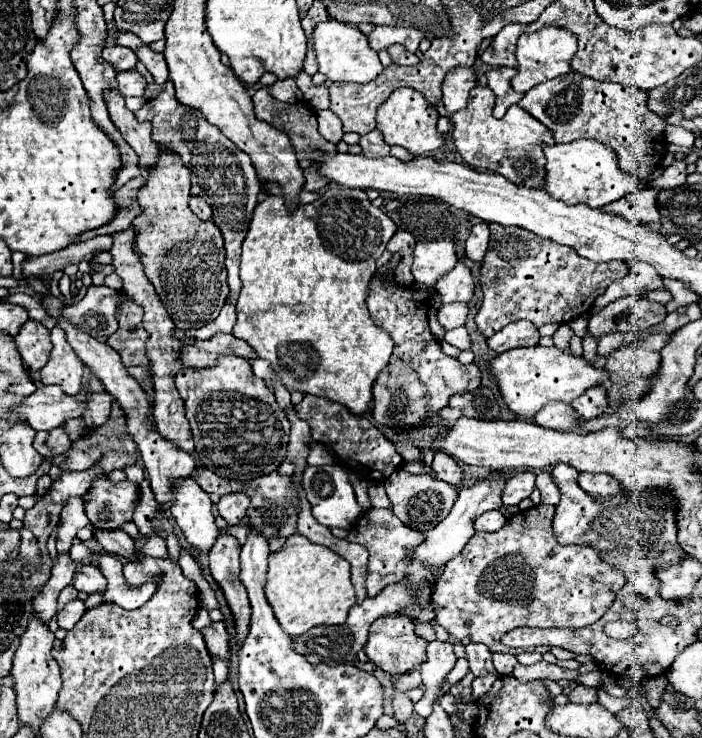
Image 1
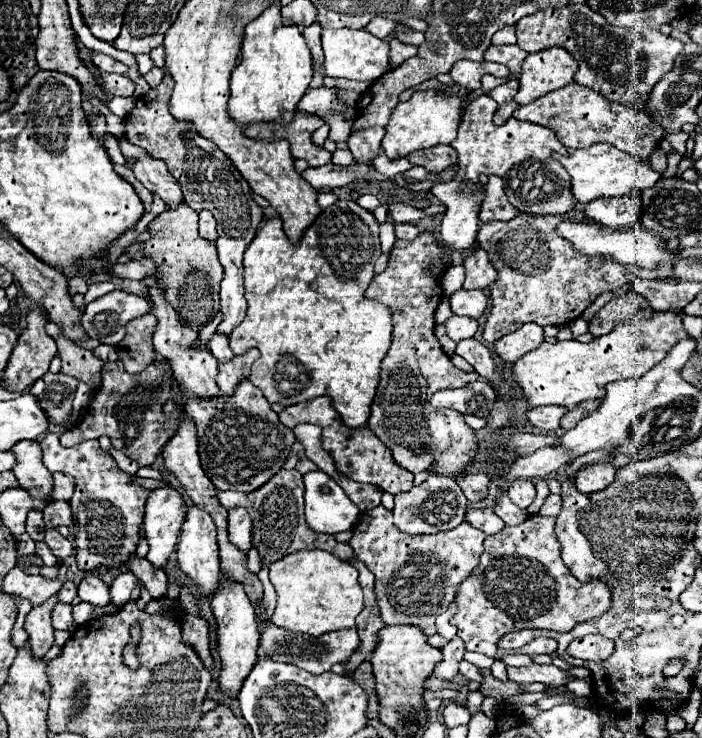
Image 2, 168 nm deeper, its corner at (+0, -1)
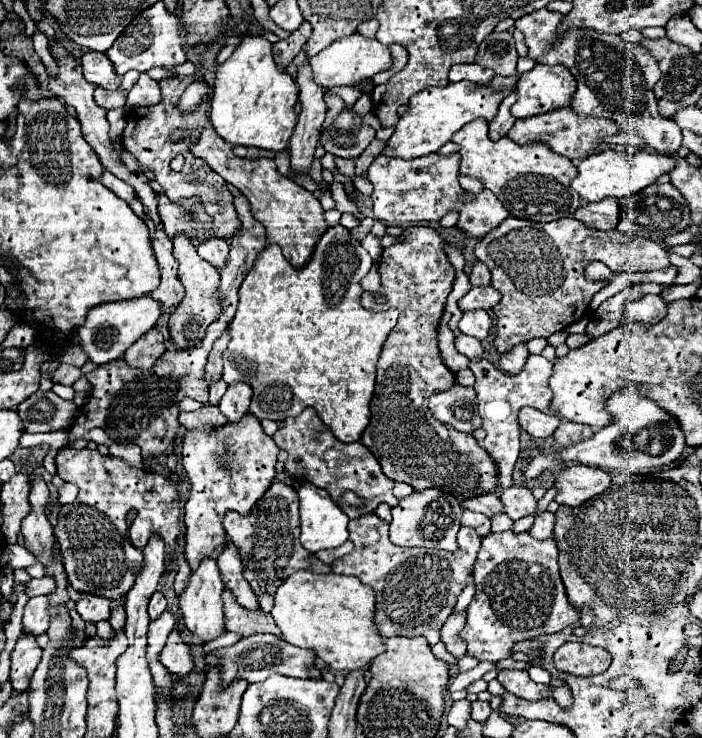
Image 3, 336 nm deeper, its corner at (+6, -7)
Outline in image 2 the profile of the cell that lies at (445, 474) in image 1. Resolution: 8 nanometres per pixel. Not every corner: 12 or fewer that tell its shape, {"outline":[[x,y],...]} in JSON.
{"outline":[[486,473],[456,477],[468,501],[478,501],[488,491]]}

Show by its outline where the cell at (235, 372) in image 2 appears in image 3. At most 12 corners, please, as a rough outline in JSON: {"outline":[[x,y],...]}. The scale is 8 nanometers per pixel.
{"outline":[[246,381],[228,385],[218,407],[228,421],[248,411],[252,387]]}

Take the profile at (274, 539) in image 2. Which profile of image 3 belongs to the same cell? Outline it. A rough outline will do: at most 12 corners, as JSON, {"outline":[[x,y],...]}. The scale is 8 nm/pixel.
{"outline":[[274,481],[222,525],[254,593],[332,571],[298,541],[298,495]]}

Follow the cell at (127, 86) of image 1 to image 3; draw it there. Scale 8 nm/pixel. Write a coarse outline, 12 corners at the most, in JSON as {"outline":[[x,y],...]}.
{"outline":[[96,87],[94,101],[104,109],[124,107],[128,91]]}

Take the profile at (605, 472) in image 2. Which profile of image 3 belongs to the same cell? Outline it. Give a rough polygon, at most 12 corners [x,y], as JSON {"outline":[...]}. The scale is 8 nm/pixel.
{"outline":[[572,465],[556,475],[556,501],[576,507],[610,487],[598,467]]}

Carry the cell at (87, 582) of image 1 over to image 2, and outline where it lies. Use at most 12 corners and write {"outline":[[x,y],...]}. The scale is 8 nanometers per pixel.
{"outline":[[96,575],[78,585],[78,597],[92,605],[108,605],[110,587]]}

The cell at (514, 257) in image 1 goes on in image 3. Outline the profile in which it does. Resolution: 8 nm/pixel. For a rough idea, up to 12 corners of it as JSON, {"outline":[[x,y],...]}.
{"outline":[[508,217],[474,255],[498,353],[576,323],[614,273],[670,265],[620,229]]}

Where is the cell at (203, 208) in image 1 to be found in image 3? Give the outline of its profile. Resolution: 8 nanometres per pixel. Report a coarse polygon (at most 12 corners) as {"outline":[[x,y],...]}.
{"outline":[[210,237],[196,245],[198,255],[222,269],[230,245]]}

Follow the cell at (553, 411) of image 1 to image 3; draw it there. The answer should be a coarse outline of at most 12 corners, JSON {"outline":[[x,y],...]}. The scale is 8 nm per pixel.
{"outline":[[526,407],[520,427],[532,437],[550,437],[560,417]]}

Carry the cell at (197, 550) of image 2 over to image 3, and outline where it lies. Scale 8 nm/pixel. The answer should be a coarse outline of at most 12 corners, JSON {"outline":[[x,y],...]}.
{"outline":[[204,557],[178,595],[200,643],[224,631],[222,579]]}

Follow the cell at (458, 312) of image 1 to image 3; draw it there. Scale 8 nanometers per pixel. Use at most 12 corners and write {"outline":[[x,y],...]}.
{"outline":[[458,335],[454,345],[468,359],[484,353],[480,339]]}

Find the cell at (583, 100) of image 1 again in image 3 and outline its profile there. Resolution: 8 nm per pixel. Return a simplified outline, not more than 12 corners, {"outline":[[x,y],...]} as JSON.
{"outline":[[572,107],[518,119],[516,143],[544,141],[580,161],[620,127]]}

